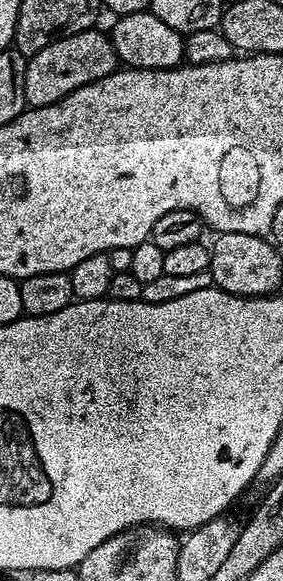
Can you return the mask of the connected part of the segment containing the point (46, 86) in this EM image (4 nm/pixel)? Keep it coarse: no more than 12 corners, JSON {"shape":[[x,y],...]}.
{"shape":[[105,30],[27,58],[24,97],[52,105],[119,70]]}

